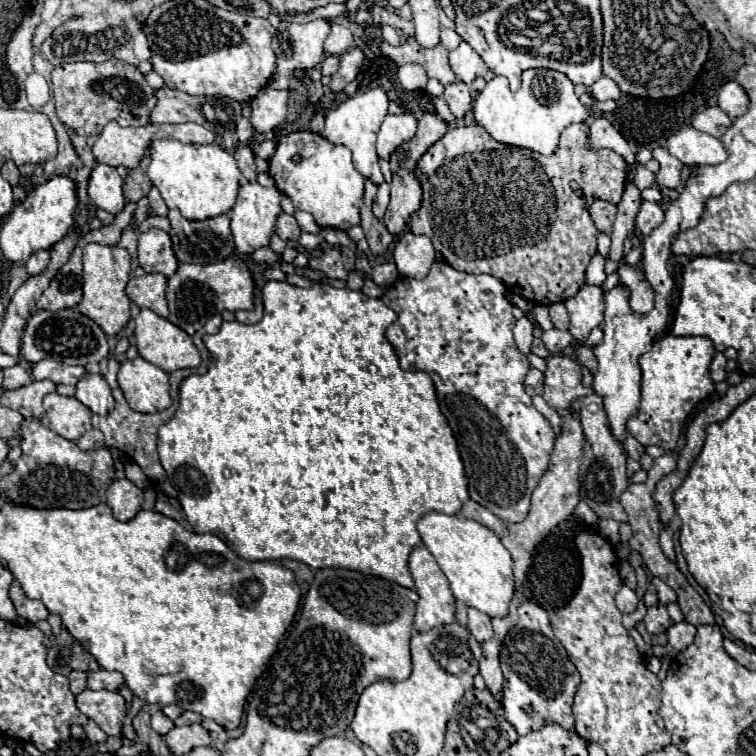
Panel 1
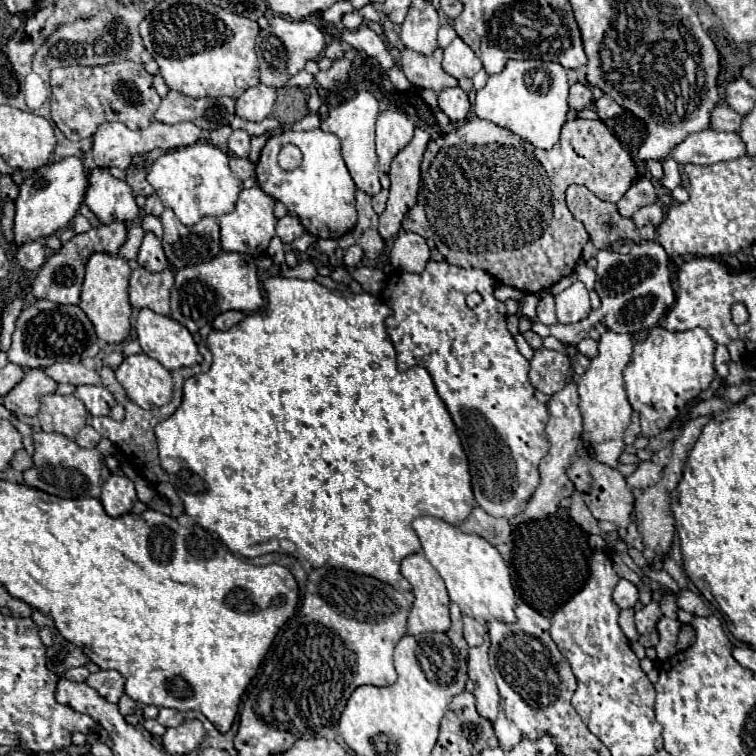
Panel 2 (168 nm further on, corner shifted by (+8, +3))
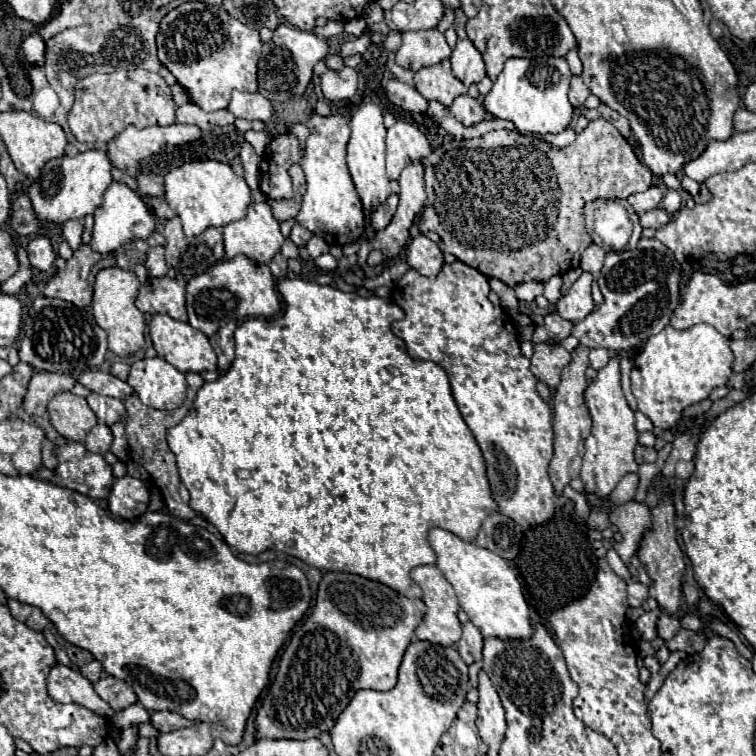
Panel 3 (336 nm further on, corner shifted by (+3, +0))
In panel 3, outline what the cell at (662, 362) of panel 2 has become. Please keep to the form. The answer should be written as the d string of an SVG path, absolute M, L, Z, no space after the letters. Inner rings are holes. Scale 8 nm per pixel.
M701 323L701 325L693 325L689 329L679 331L669 325L661 333L651 335L647 339L643 351L633 361L631 391L637 399L637 409L641 413L645 413L655 427L671 429L681 419L681 413L685 407L707 399L715 387L723 387L727 383L727 379L733 371L731 365L733 365L733 353L729 349L729 339L725 335L721 335L715 327Z

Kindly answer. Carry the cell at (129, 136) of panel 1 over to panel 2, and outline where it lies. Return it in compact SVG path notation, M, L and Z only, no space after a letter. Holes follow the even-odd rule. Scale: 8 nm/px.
M104 122L98 126L98 132L94 134L94 146L92 146L92 156L96 166L100 168L110 168L116 166L120 170L126 170L132 162L132 158L136 154L146 154L154 148L180 148L180 146L188 146L188 144L196 144L202 140L202 130L192 124L192 122L180 122L180 124L162 124L162 122L152 122L148 128L144 130L130 130L126 128L122 122Z

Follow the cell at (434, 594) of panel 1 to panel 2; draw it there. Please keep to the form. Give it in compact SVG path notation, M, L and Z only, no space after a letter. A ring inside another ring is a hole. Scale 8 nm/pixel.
M422 552L410 554L402 560L402 576L412 584L414 604L408 616L408 634L422 634L422 632L446 632L450 628L450 616L448 616L448 592L444 586L444 580L436 572L436 568L426 560Z

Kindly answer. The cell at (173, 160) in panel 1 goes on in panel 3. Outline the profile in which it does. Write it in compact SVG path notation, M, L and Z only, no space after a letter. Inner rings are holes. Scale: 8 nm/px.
M191 161L165 177L165 201L179 215L187 237L201 235L207 227L225 227L245 217L251 203L251 189L243 177L237 177L227 163L219 161Z

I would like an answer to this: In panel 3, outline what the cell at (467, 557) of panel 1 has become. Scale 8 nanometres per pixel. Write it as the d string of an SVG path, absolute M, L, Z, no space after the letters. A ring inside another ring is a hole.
M431 529L429 543L437 555L437 567L453 585L461 609L483 637L497 639L529 639L533 633L529 605L523 597L523 587L509 563L489 549L467 543L445 529Z

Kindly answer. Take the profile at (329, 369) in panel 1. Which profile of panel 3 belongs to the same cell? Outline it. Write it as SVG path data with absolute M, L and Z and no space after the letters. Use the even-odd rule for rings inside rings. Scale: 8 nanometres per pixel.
M281 279L277 289L285 303L283 317L247 319L239 325L235 331L235 361L229 371L217 381L205 383L197 391L195 409L191 409L179 425L167 431L167 441L177 457L181 481L191 495L189 505L217 527L229 547L241 553L257 555L267 549L283 551L285 555L297 557L321 571L355 573L365 579L385 583L409 599L421 599L423 591L409 577L409 571L417 565L435 565L435 553L427 541L429 529L441 527L463 541L475 541L485 517L499 509L491 495L483 453L459 413L449 375L433 361L419 361L407 355L405 341L391 331L391 323L395 319L403 319L405 313L389 299L377 295L359 297L355 293L345 293L303 279Z

